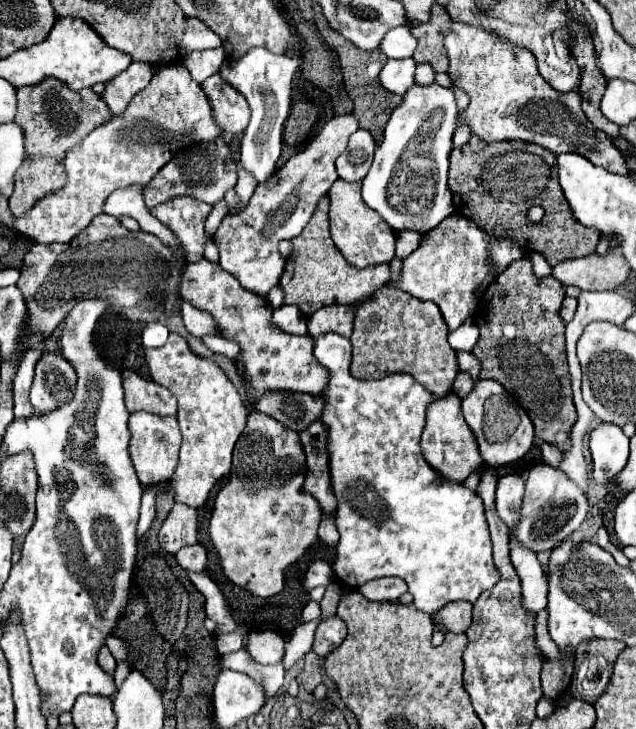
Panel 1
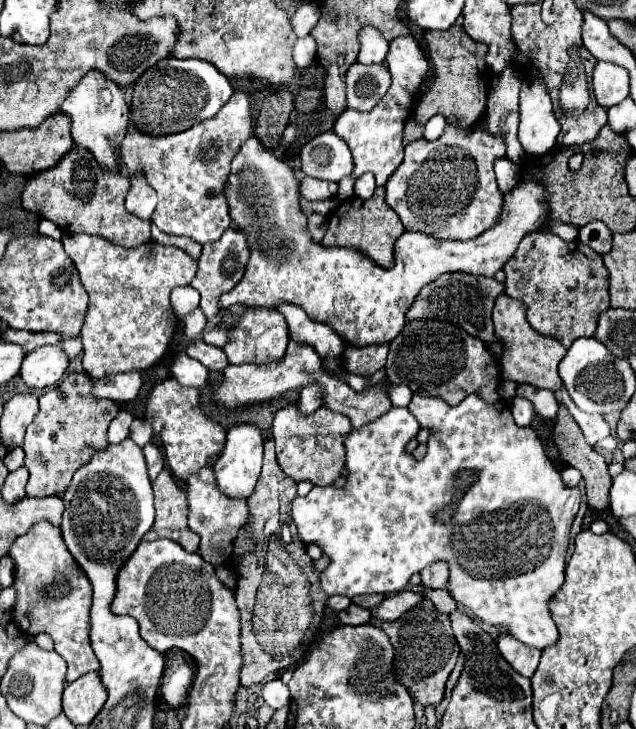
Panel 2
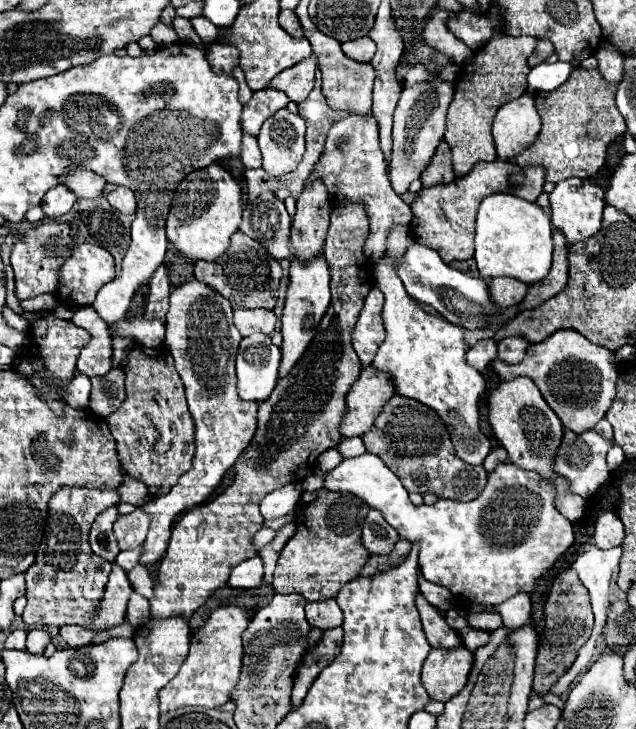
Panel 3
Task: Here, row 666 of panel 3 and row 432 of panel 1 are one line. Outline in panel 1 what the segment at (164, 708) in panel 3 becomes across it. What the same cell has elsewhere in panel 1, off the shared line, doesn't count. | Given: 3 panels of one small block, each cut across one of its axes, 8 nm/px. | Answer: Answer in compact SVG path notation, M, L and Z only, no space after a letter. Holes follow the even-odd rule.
M170 334L168 342L160 348L144 352L150 376L156 384L168 388L178 400L178 424L182 432L182 448L178 466L168 482L156 484L158 492L170 488L174 500L192 508L200 508L214 484L230 474L232 450L238 436L244 430L248 408L242 404L236 388L226 374L208 358L192 354L186 340L180 334Z

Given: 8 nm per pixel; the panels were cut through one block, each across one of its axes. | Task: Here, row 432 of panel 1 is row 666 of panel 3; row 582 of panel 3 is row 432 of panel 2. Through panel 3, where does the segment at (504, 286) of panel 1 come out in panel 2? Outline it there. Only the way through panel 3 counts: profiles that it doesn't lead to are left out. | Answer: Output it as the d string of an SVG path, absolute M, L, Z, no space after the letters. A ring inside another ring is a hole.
M560 406L558 416L556 416L556 424L554 424L554 444L558 446L560 458L570 464L572 468L578 468L584 482L586 482L586 496L588 496L588 506L596 508L596 510L604 510L608 504L608 492L610 492L610 484L612 478L608 474L608 464L606 460L584 440L584 434L580 430L580 426L576 424L576 420L570 416L570 412Z

